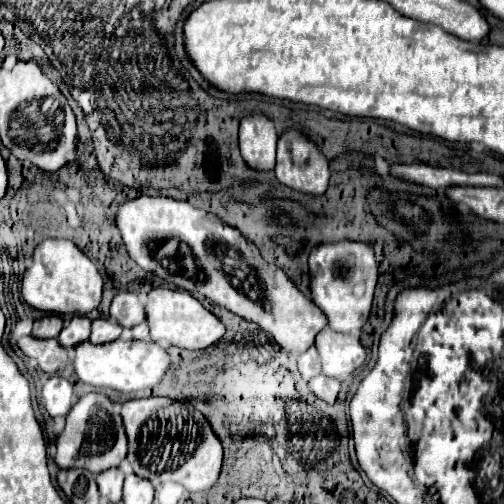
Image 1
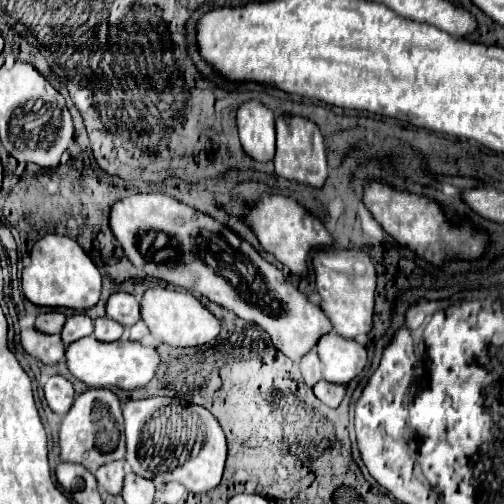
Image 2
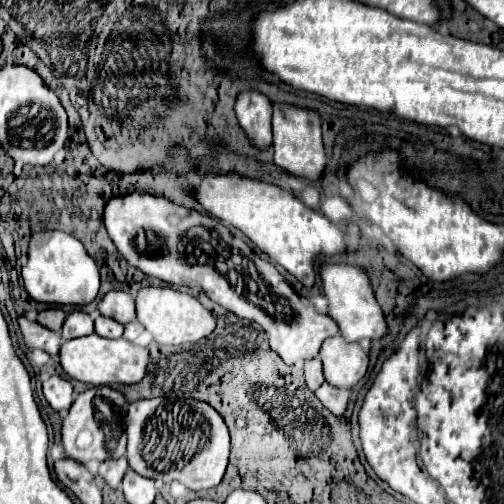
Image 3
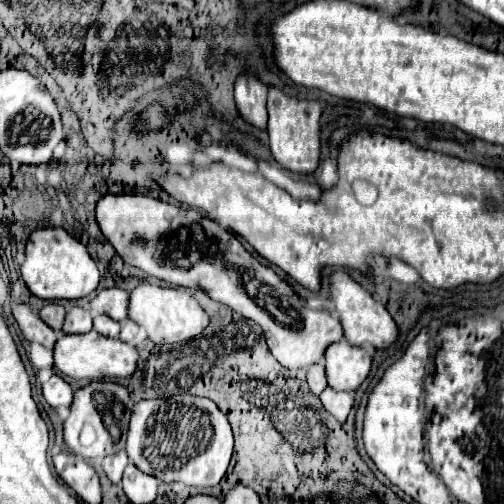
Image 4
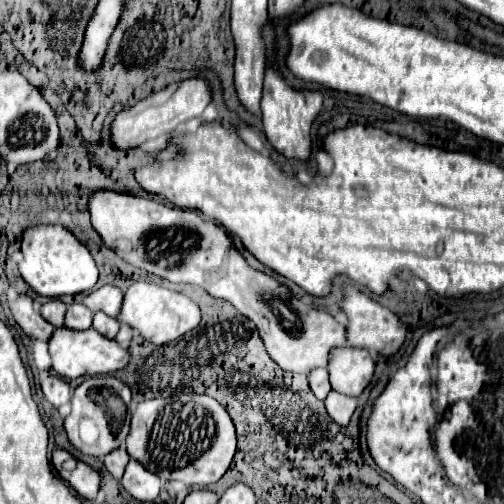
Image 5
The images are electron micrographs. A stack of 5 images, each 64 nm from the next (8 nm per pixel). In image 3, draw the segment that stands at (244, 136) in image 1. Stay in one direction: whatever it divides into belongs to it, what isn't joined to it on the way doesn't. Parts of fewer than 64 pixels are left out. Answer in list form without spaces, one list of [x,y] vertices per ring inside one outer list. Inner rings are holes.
[[[244,90],[236,98],[236,116],[240,126],[246,130],[250,140],[266,148],[272,142],[272,104],[268,96],[264,96],[258,90]]]

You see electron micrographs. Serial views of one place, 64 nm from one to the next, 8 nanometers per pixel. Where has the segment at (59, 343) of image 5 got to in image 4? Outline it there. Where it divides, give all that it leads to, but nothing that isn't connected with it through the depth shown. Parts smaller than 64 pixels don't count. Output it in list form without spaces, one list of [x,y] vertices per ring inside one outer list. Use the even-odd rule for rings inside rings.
[[[90,330],[86,334],[60,334],[54,346],[54,366],[64,376],[76,378],[76,380],[102,380],[110,376],[130,376],[136,368],[138,352],[134,346],[124,344],[118,338],[106,338],[100,336],[96,330]]]

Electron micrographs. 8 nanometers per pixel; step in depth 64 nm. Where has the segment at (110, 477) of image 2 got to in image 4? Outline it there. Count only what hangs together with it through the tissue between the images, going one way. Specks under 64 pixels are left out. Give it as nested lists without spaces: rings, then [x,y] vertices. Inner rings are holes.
[[[120,450],[120,452],[112,454],[112,456],[106,456],[106,458],[104,458],[104,462],[102,462],[102,468],[104,468],[104,472],[108,474],[108,478],[116,484],[116,482],[120,482],[120,478],[122,478],[122,474],[124,474],[126,464],[128,464],[126,450]]]

